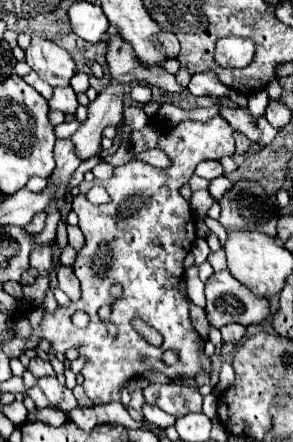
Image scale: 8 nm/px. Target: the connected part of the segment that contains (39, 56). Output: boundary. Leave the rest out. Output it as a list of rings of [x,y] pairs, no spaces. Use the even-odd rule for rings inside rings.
[[[42,37],[32,39],[26,51],[26,63],[52,87],[68,87],[76,73],[72,57],[60,45]]]

